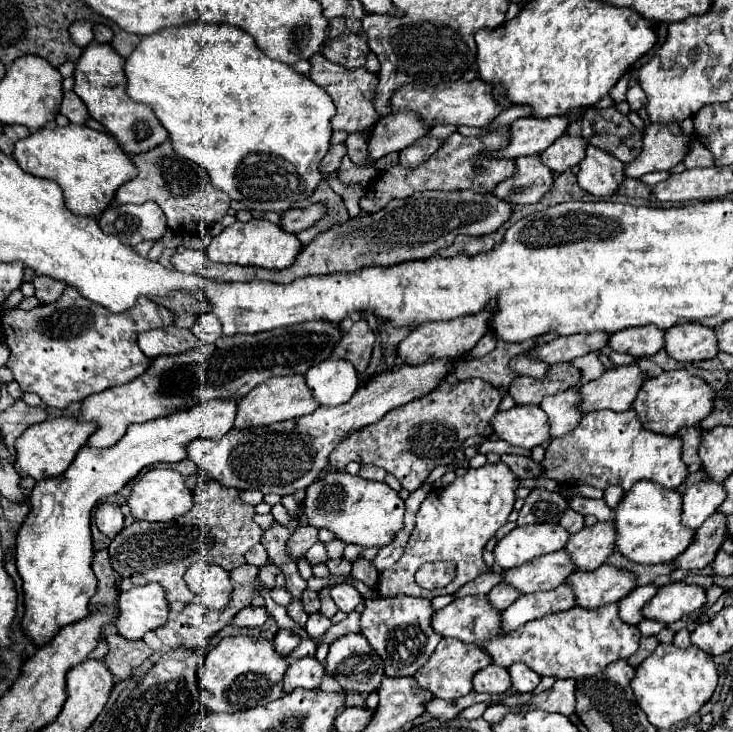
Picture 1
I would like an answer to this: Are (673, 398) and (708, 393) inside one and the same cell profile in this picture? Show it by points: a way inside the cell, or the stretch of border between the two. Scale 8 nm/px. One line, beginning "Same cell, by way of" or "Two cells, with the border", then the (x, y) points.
Same cell, by way of (690, 395)

